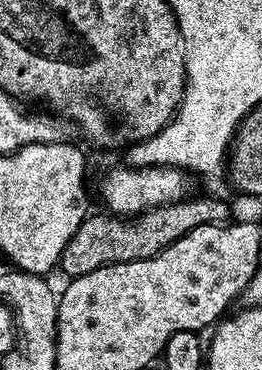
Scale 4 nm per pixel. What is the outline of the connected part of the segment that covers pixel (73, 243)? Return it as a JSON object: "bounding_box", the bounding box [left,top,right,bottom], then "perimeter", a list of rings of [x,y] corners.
{"bounding_box":[60,196,231,279],"perimeter":[[[187,196],[180,202],[169,202],[145,210],[137,216],[122,217],[109,212],[91,213],[82,221],[80,228],[76,228],[72,240],[64,244],[60,270],[66,273],[67,279],[79,278],[88,276],[88,272],[96,272],[96,268],[101,266],[151,258],[180,240],[180,236],[192,232],[192,228],[200,228],[204,224],[222,224],[231,217],[229,201],[213,196],[194,197]]]}

